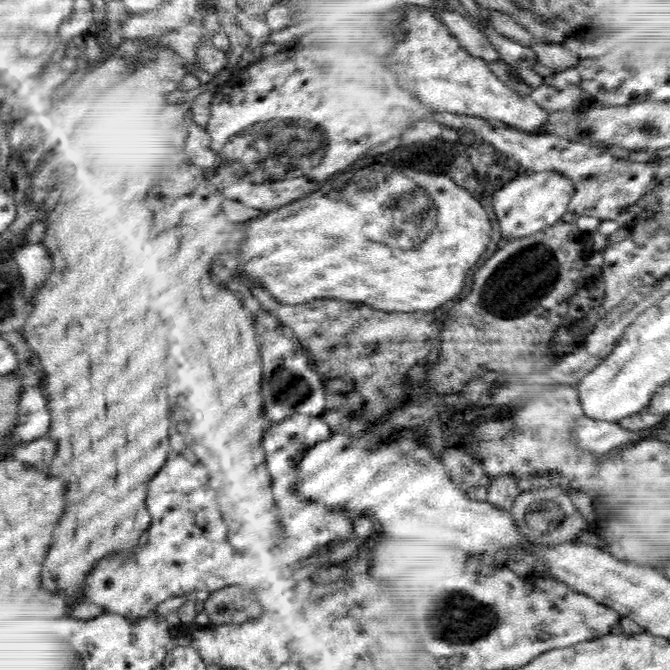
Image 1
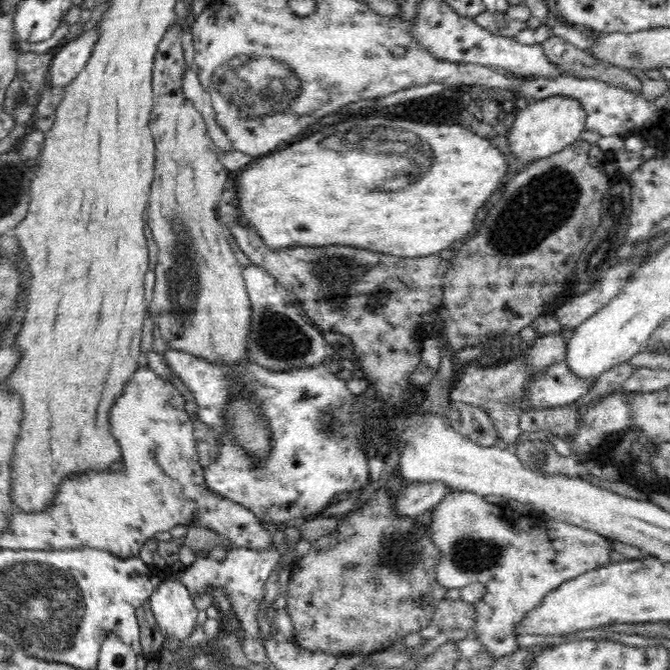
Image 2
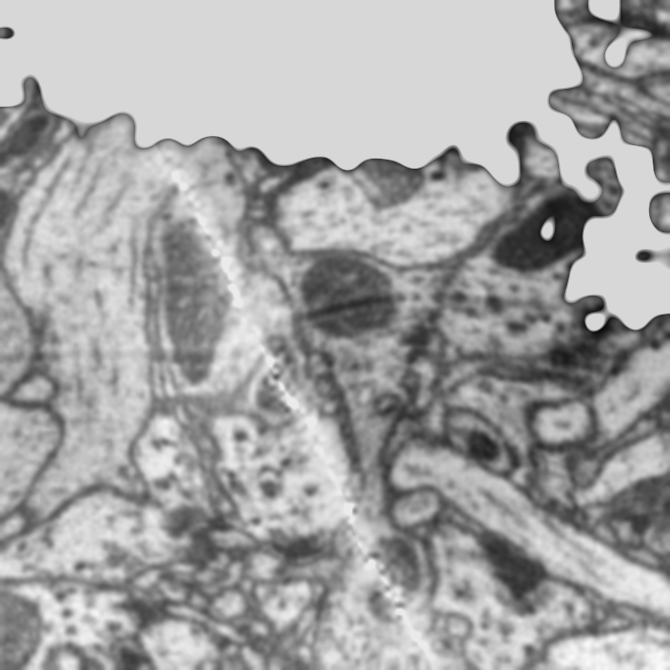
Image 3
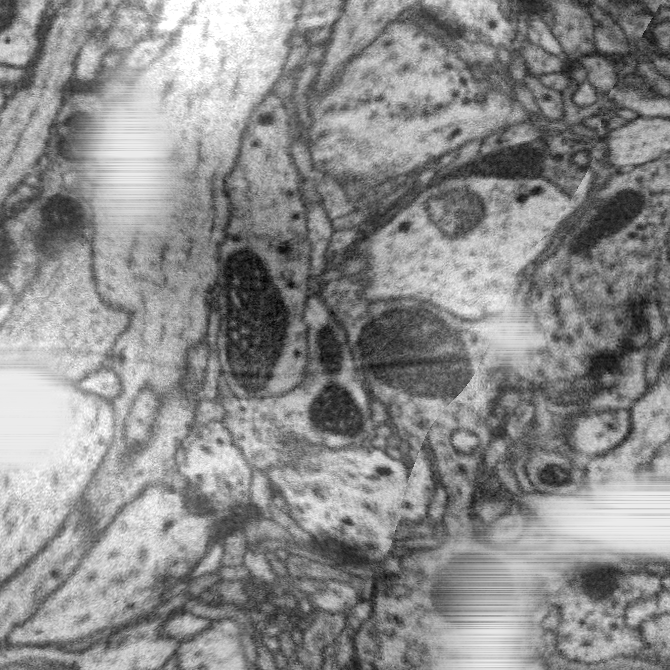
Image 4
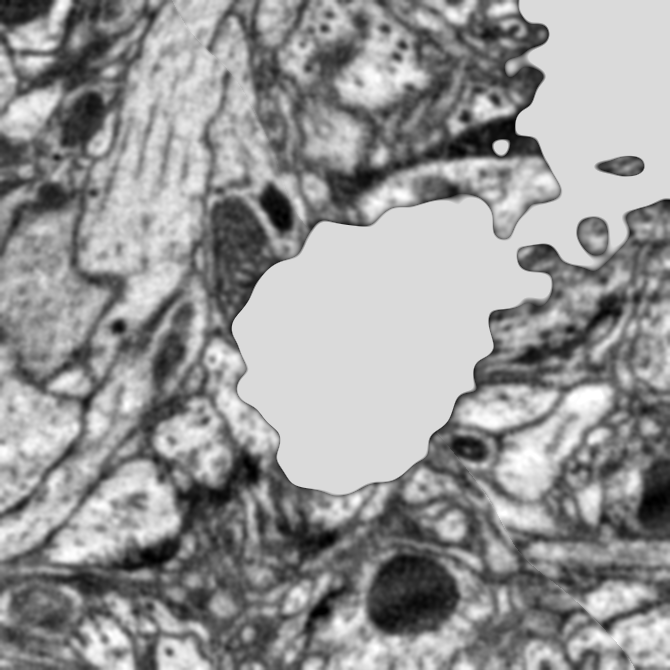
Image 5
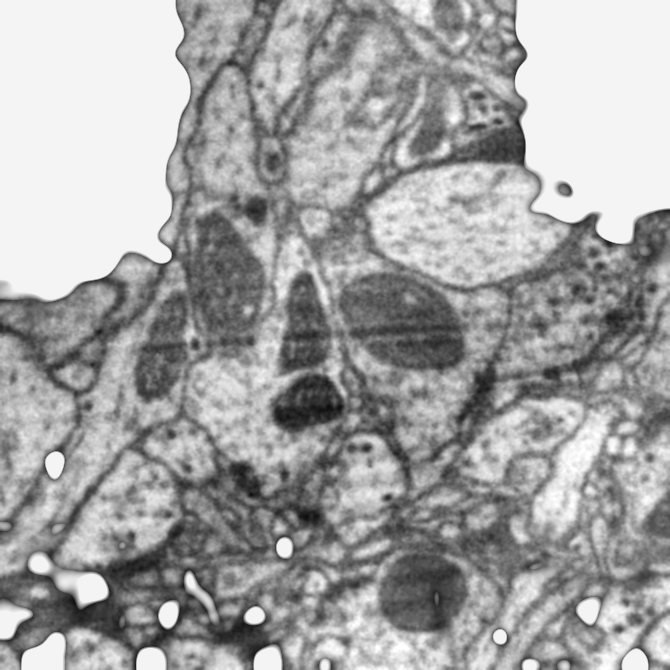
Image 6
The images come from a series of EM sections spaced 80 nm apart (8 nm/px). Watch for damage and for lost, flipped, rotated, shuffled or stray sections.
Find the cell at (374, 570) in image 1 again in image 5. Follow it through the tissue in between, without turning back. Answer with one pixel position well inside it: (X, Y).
(450, 530)

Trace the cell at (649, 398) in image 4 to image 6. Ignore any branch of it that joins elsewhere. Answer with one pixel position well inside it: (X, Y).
(555, 509)

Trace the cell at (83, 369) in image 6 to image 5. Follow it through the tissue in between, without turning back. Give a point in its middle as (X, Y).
(75, 382)

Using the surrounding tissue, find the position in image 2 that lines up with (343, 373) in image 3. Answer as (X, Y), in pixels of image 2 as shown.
(360, 357)

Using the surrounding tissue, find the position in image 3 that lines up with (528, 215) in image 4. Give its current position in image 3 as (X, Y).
(467, 186)

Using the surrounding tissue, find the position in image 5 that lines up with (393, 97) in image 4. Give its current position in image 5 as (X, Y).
(341, 42)

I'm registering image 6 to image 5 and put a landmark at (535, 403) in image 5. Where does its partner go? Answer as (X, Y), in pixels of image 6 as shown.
(567, 419)

